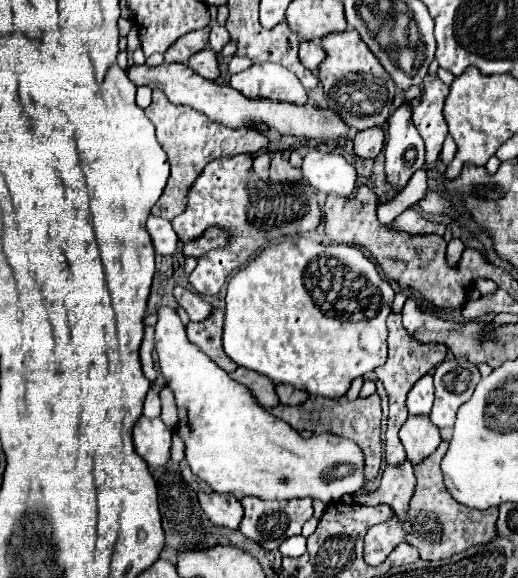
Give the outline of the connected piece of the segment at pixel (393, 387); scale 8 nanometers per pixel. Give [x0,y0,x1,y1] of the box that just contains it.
[376,314,446,466]

